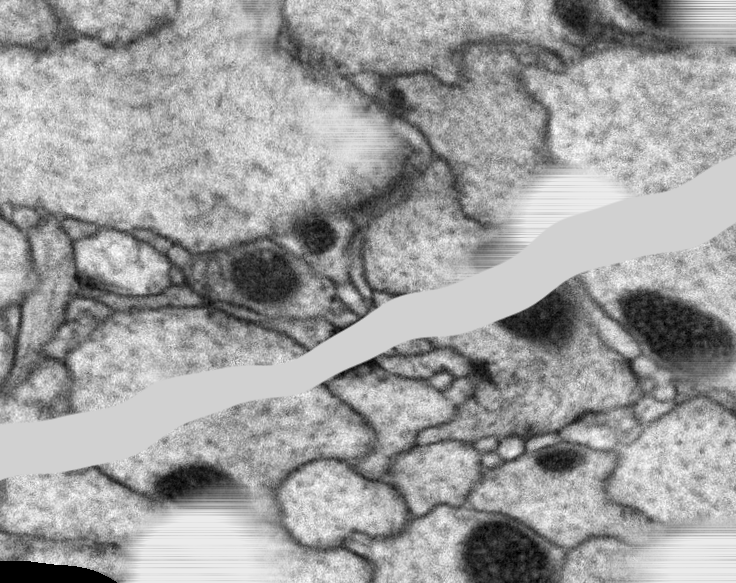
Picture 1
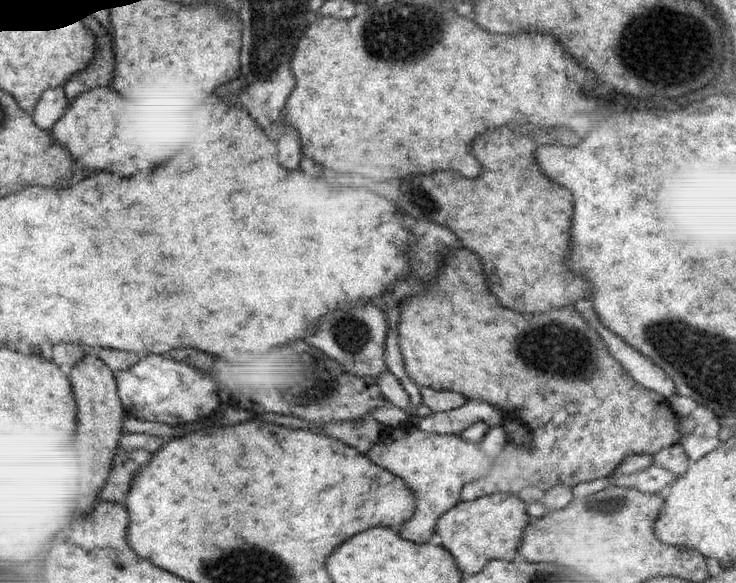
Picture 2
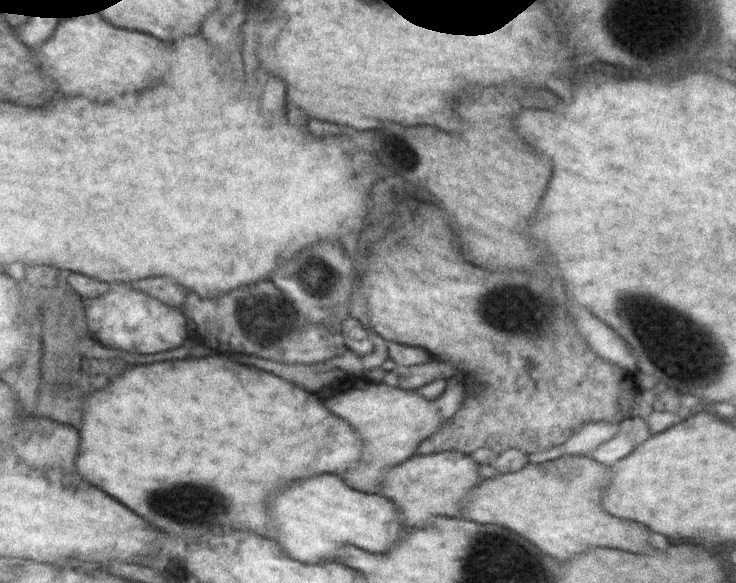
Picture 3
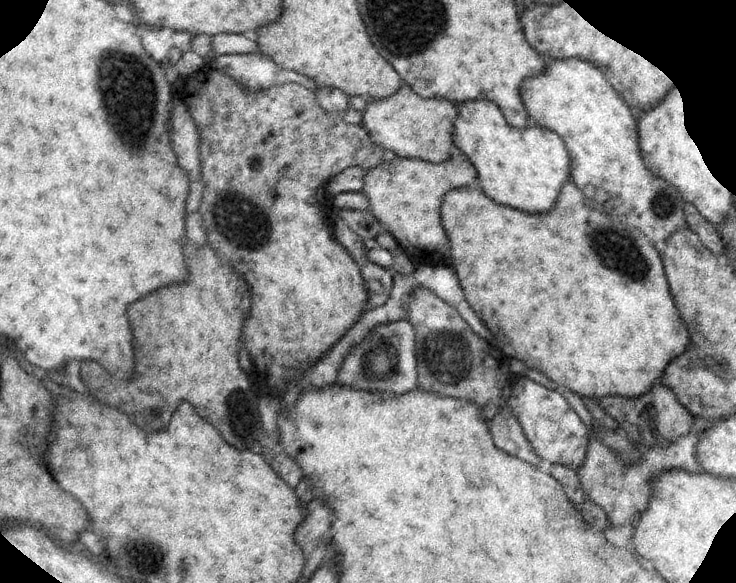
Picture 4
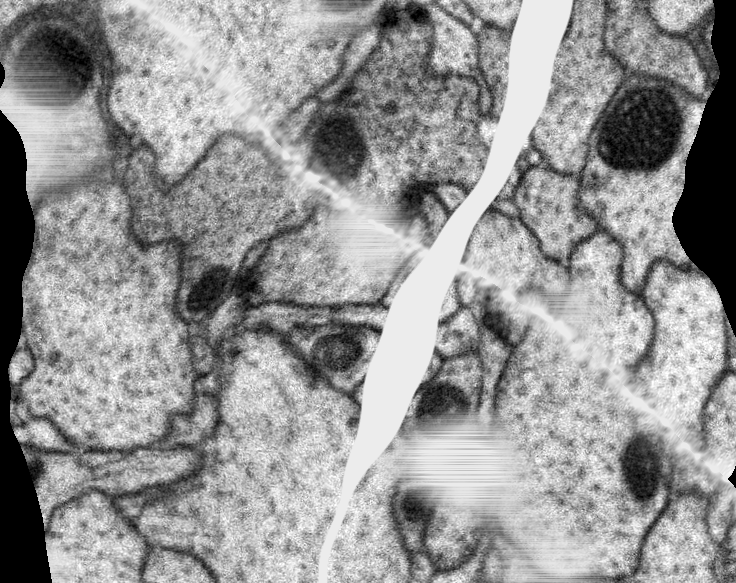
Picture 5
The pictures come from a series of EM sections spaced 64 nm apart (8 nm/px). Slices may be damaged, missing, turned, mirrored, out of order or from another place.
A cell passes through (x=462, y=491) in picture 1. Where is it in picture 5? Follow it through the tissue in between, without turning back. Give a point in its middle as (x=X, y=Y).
(x=549, y=203)

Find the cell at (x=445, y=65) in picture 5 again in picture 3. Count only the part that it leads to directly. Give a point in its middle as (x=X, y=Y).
(x=587, y=437)

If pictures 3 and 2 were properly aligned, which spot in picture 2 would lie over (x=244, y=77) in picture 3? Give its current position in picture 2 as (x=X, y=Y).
(x=256, y=138)

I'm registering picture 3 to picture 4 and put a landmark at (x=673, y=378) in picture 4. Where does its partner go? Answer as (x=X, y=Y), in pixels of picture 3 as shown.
(x=64, y=432)

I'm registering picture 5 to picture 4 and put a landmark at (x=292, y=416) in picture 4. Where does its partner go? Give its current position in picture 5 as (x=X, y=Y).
(x=241, y=322)

